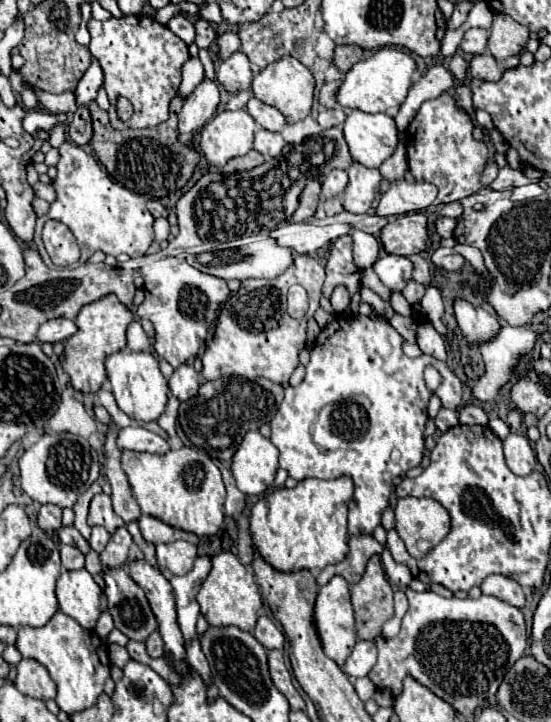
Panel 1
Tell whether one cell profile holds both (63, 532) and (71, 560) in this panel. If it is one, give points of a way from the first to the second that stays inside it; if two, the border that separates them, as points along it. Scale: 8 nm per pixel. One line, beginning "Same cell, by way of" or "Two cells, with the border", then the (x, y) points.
Two cells, with the border (59, 543), (78, 547), (78, 549), (80, 549), (80, 551), (82, 551), (82, 553), (85, 554)

